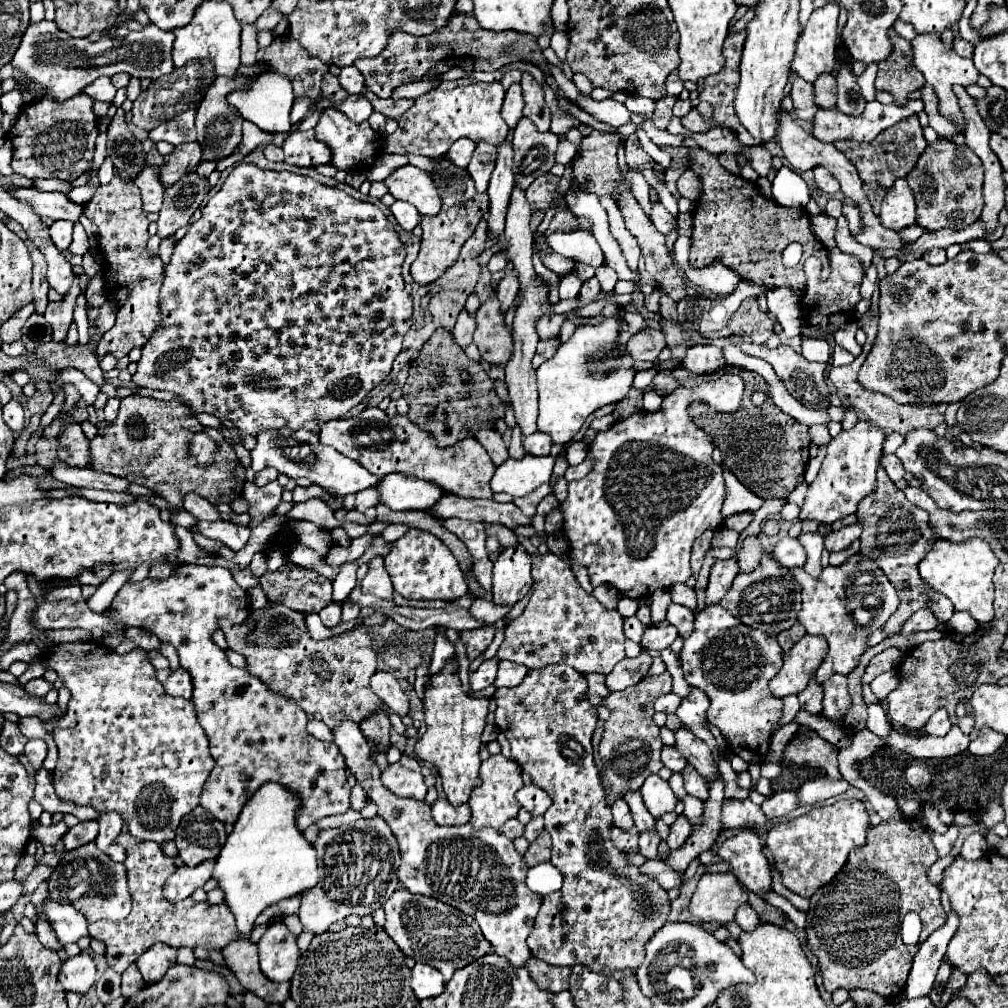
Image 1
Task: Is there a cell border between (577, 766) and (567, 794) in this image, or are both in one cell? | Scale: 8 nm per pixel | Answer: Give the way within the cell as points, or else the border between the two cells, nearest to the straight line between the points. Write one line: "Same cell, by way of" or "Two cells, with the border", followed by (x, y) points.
Same cell, by way of (571, 777)

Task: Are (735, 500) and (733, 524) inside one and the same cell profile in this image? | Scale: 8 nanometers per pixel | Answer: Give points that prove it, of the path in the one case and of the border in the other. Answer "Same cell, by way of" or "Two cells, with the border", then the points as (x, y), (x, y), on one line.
Two cells, with the border (723, 518), (738, 515), (740, 512), (750, 511), (754, 513)

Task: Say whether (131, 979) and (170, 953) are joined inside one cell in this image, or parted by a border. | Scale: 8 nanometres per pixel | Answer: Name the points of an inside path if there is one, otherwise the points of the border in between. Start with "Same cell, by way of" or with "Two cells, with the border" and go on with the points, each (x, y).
Two cells, with the border (136, 963), (136, 966), (138, 966), (138, 968), (140, 969), (143, 979), (146, 981), (147, 985)

